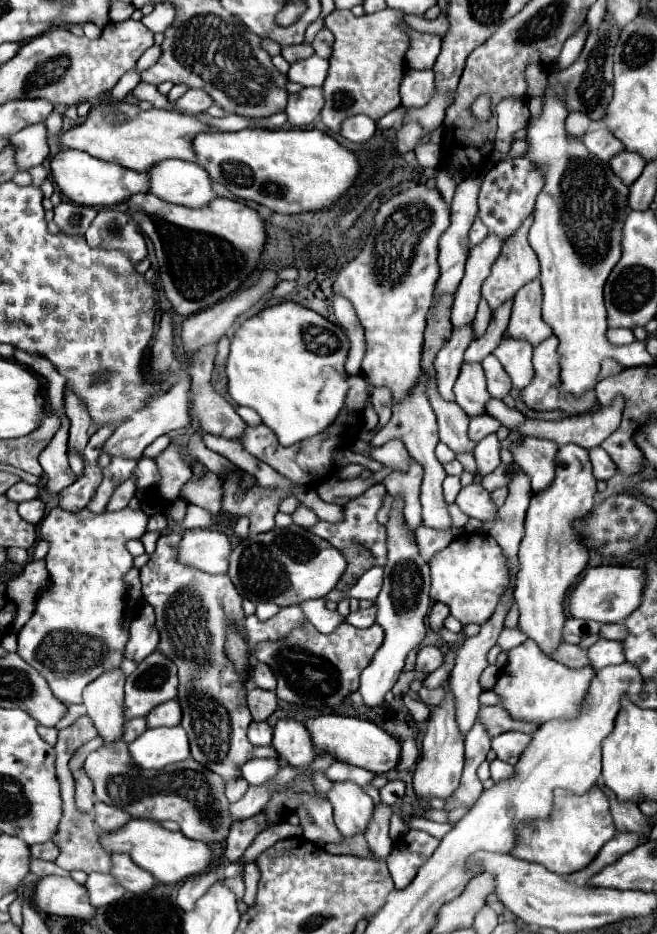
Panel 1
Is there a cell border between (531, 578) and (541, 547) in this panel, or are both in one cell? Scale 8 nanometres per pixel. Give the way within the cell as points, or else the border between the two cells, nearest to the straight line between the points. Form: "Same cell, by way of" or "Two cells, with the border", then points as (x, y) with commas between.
Same cell, by way of (529, 559)

